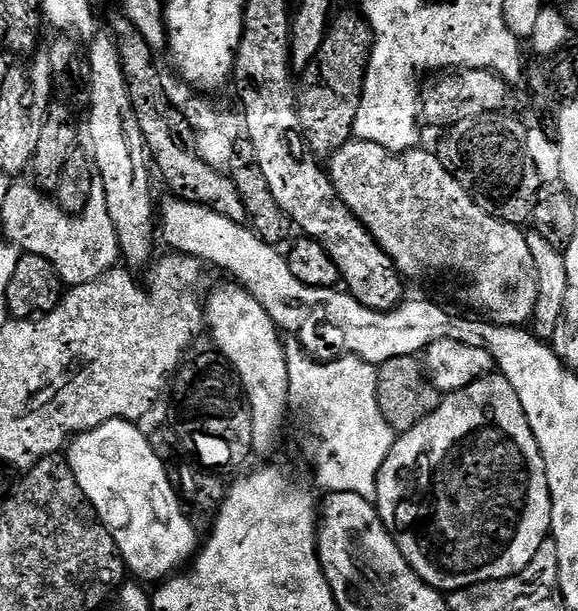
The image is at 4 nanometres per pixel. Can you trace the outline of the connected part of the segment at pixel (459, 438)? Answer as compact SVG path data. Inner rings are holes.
M490 374L482 380L476 380L458 392L450 392L442 399L441 405L432 412L423 422L419 422L411 430L400 433L393 443L391 454L387 454L387 462L377 475L377 499L375 507L385 529L393 536L393 541L399 546L403 558L415 570L423 582L437 589L442 594L458 592L460 588L470 588L483 582L492 580L506 580L517 576L535 558L539 546L550 539L551 533L551 494L547 486L547 470L543 462L543 454L539 450L539 442L535 442L535 434L527 422L527 414L523 414L523 406L519 402L519 394L511 386L511 382L500 374Z

